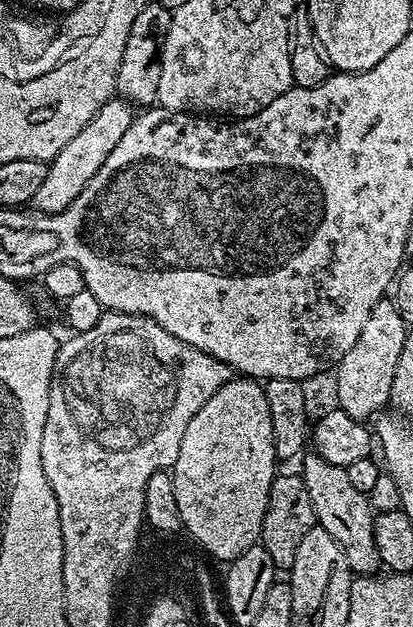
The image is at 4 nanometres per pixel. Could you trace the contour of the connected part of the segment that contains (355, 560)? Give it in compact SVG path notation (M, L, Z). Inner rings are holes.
M313 452L307 453L301 462L300 473L304 480L304 488L308 488L308 497L312 500L315 523L322 526L324 532L328 532L332 540L336 540L336 544L340 544L350 569L355 575L377 575L382 566L382 560L376 548L376 532L374 531L376 515L374 509L370 507L369 497L361 494L349 482L345 466L328 464L328 460L324 460L319 454Z

